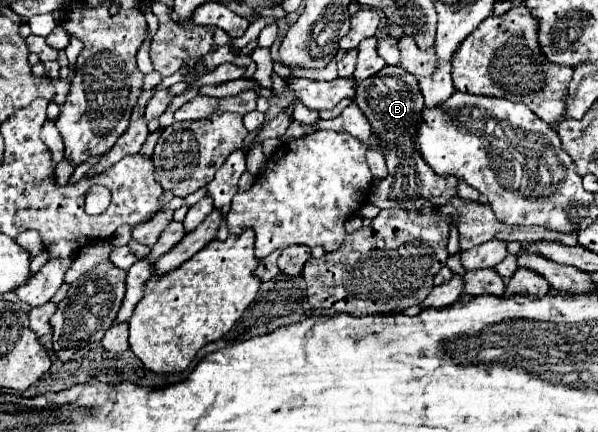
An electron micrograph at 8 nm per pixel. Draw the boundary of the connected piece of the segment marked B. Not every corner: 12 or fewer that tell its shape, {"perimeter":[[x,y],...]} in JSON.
{"perimeter":[[400,64],[358,84],[354,102],[380,138],[388,176],[374,206],[440,208],[456,178],[416,148],[424,98]]}

